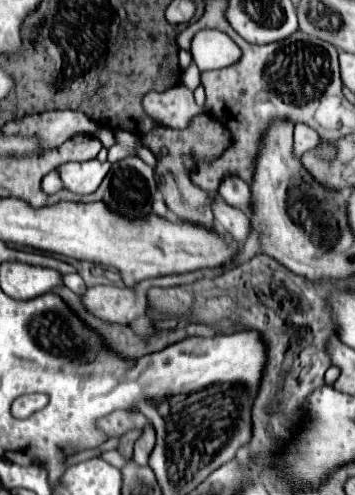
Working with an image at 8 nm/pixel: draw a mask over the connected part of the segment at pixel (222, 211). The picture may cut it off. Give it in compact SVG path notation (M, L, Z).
M209 193L209 195L211 195L211 209L215 215L215 229L221 229L227 235L231 235L235 241L243 243L251 231L247 215L239 211L239 207L225 203L219 197L219 193Z

